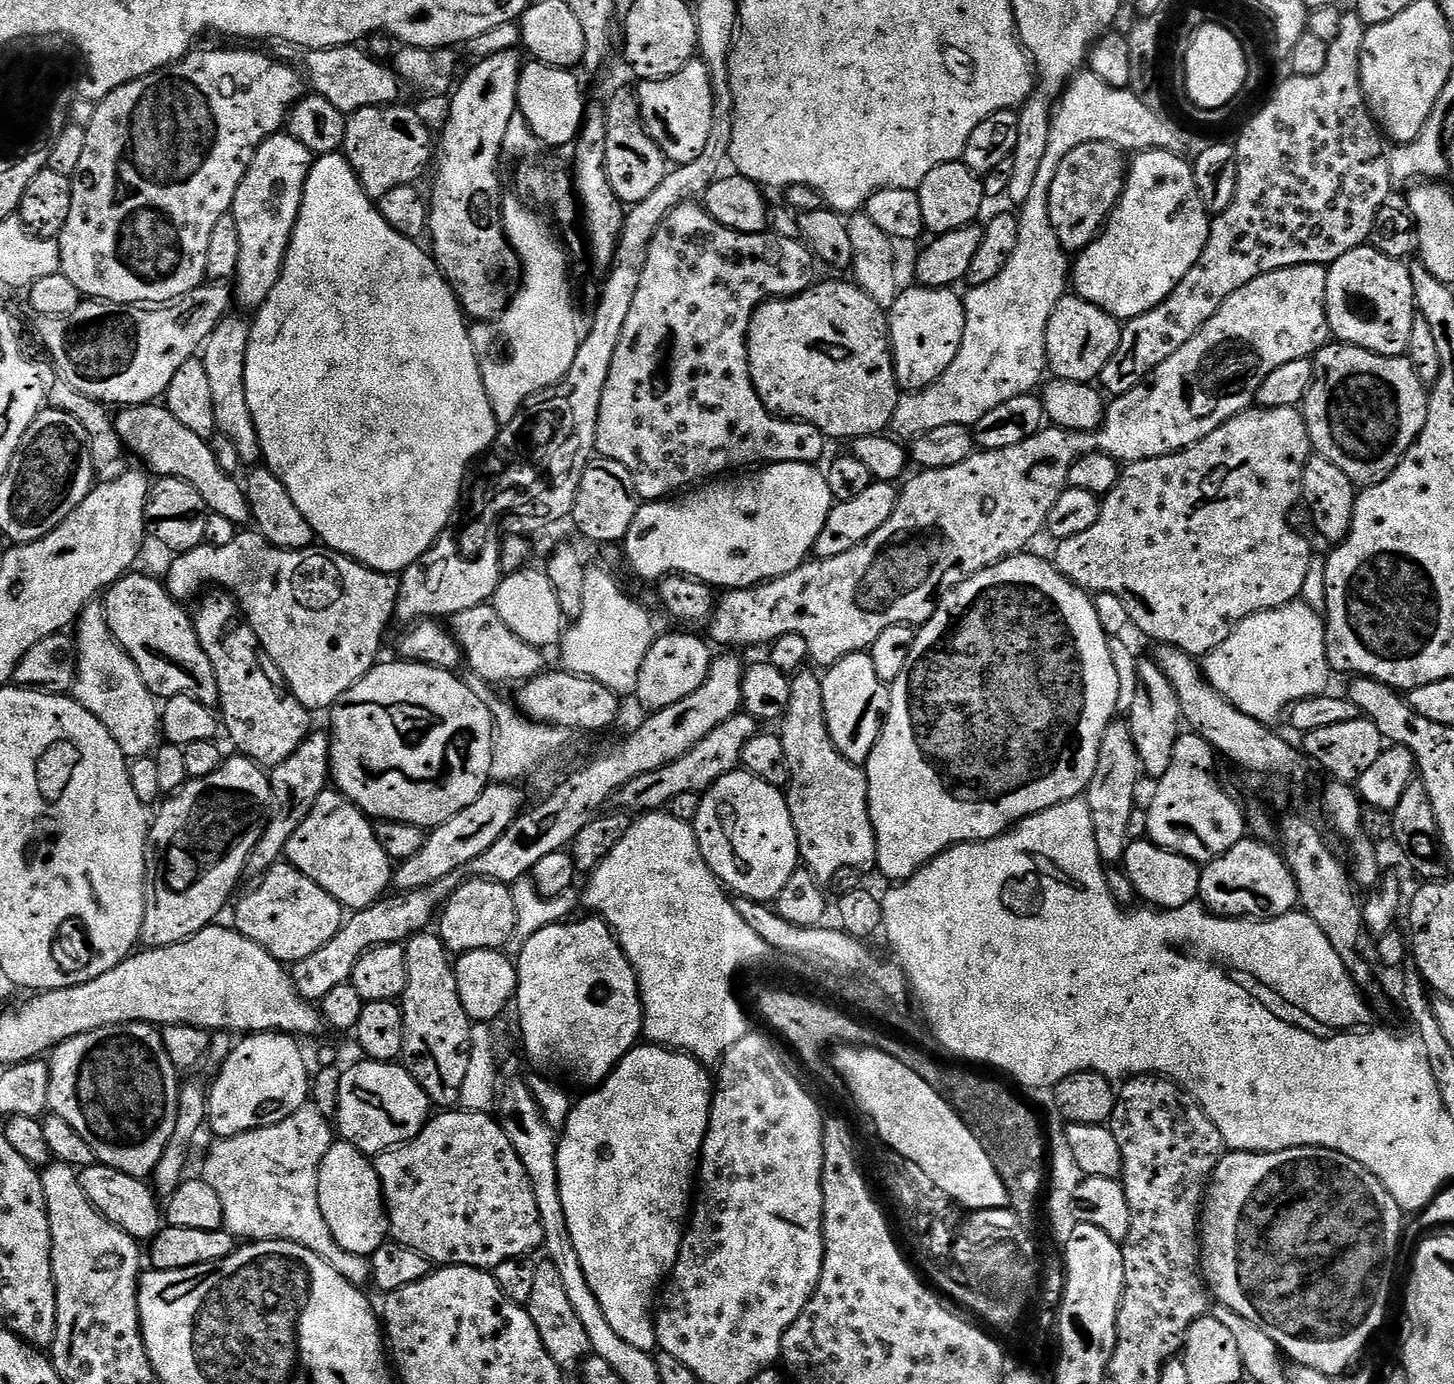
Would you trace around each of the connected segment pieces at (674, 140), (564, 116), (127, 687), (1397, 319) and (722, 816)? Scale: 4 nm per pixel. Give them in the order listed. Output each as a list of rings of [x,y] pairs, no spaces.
[[[694,58],[670,78],[641,80],[634,91],[644,125],[669,162],[676,166],[689,164],[702,154],[702,150],[706,150],[706,141],[710,139],[710,128],[716,115],[712,71],[703,60]]]
[[[528,62],[521,67],[518,82],[518,112],[530,126],[541,145],[564,148],[573,143],[584,125],[584,88],[575,71],[549,64]]]
[[[93,602],[80,614],[74,628],[76,641],[76,682],[74,700],[97,720],[100,727],[114,738],[117,749],[125,757],[135,758],[155,753],[162,740],[161,705],[158,697],[142,682],[138,666],[112,638],[106,622],[103,603]]]
[[[1365,246],[1342,254],[1327,269],[1326,310],[1331,335],[1341,344],[1353,344],[1379,356],[1405,355],[1410,330],[1418,319],[1411,267]]]
[[[737,770],[726,774],[714,787],[703,793],[694,827],[702,858],[725,889],[731,890],[736,896],[761,902],[775,901],[801,863],[800,847],[794,822],[790,818],[787,795],[781,789],[770,786],[770,782],[754,778],[754,774],[749,772]]]

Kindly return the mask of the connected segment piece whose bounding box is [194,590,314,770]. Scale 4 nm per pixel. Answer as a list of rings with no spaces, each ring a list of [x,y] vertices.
[[[216,590],[208,595],[199,601],[201,602],[200,609],[194,612],[194,623],[198,642],[202,650],[206,650],[206,658],[210,658],[210,666],[214,666],[214,678],[218,678],[218,694],[220,695],[218,716],[222,721],[223,731],[225,733],[228,731],[228,736],[232,739],[233,746],[236,747],[233,749],[239,755],[248,757],[249,760],[253,760],[255,764],[265,769],[277,768],[282,762],[286,762],[286,758],[290,758],[290,754],[294,754],[294,750],[298,750],[302,738],[308,736],[313,727],[313,713],[309,712],[306,706],[302,706],[298,698],[294,698],[278,666],[274,666],[270,654],[264,652],[254,630],[245,621],[236,599],[223,590]]]

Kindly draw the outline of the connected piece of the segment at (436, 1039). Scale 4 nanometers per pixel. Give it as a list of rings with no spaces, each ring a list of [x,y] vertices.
[[[425,930],[409,936],[404,944],[408,981],[400,1009],[404,1011],[404,1055],[402,1063],[408,1073],[426,1090],[429,1100],[440,1110],[452,1110],[460,1104],[462,1082],[466,1082],[466,1070],[470,1070],[472,1053],[473,1021],[469,1020],[466,1010],[462,1010],[462,998],[458,998],[456,970],[450,959],[448,947],[440,941],[435,931]]]

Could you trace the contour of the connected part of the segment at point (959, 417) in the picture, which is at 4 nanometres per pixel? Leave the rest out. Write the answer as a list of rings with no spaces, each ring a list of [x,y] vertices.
[[[1052,170],[1040,172],[1034,181],[1032,199],[1023,204],[1022,215],[1018,219],[1018,242],[1014,245],[1014,254],[1010,254],[1010,262],[1006,262],[1002,274],[977,288],[969,287],[968,293],[963,293],[966,334],[962,334],[962,346],[942,378],[920,392],[901,395],[890,425],[897,437],[915,438],[922,432],[938,430],[938,426],[947,424],[975,426],[984,415],[994,410],[994,406],[1002,406],[1002,402],[1010,402],[1010,398],[1027,396],[1041,387],[1048,367],[1046,326],[1050,322],[1050,314],[1054,314],[1054,306],[1058,306],[1070,288],[1070,256],[1058,242],[1050,222],[1050,186],[1053,182]]]

